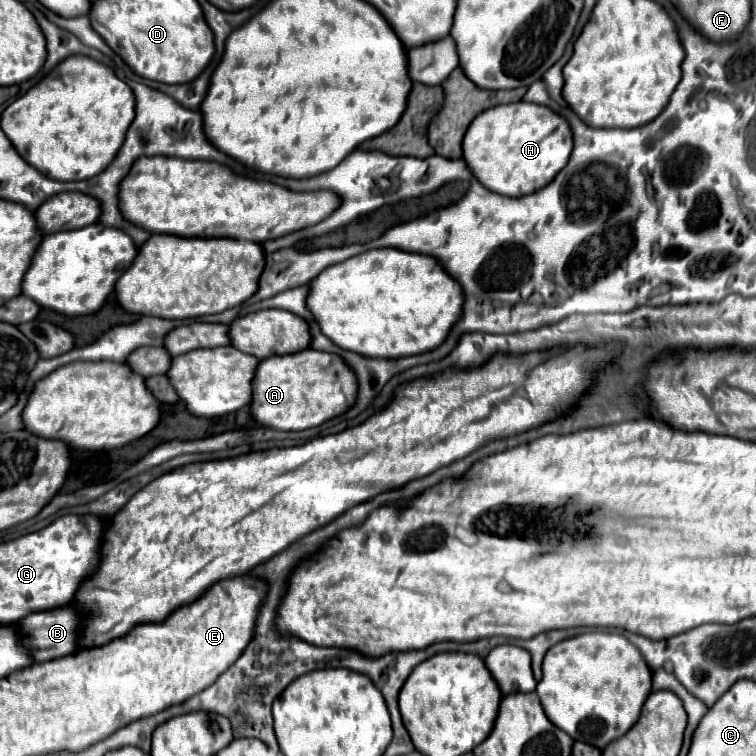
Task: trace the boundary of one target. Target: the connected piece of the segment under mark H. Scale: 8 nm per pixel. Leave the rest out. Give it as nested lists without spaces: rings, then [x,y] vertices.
[[[515,102],[481,112],[463,138],[463,160],[473,176],[491,192],[521,198],[547,186],[567,164],[573,150],[571,128],[547,106]]]

